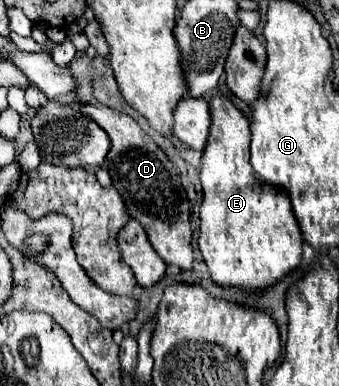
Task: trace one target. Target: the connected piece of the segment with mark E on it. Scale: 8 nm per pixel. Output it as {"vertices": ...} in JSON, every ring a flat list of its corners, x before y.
{"vertices":[[215,92,209,98,211,112,211,128,207,146,201,158,199,180,203,186,203,202,201,202,201,228,199,228,199,250,203,254,205,264,209,266,211,278,221,286,239,286,245,290,267,288,287,272,297,268,301,260,301,228,291,210,291,200,283,188,275,188,275,184,263,184,257,176,253,176,253,168,249,164,249,120,223,92]]}

